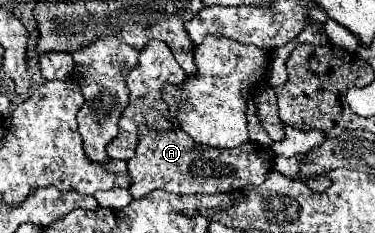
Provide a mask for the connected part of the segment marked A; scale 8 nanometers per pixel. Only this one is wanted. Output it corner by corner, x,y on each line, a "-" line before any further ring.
147,125
139,127
139,145
135,155
127,161
133,185
129,189
131,197
145,197
153,189
163,189
179,195
193,193
227,193
235,189
245,189
251,185
261,185
267,173
273,169
275,153
271,147
259,147
255,143
243,143
235,149
193,149
193,139
177,131
151,133

